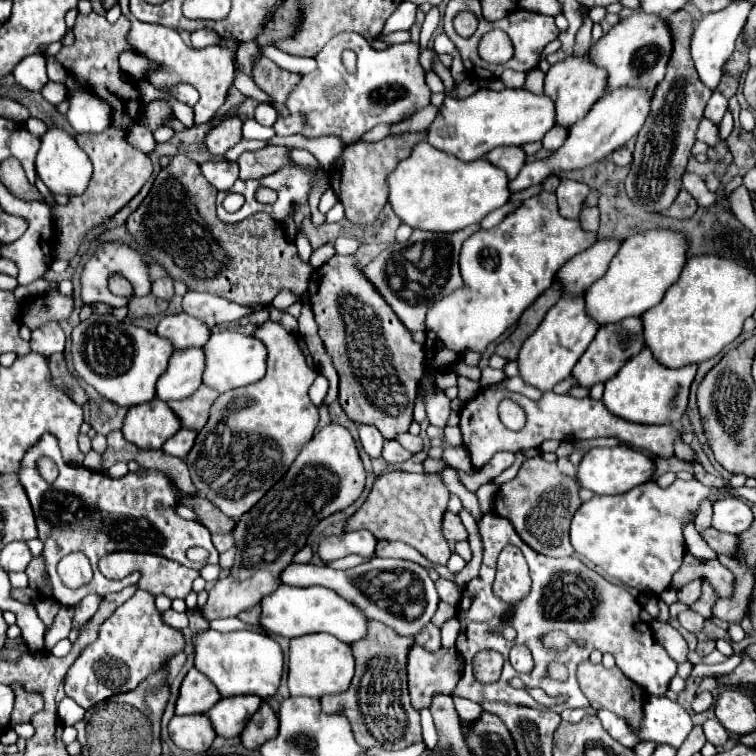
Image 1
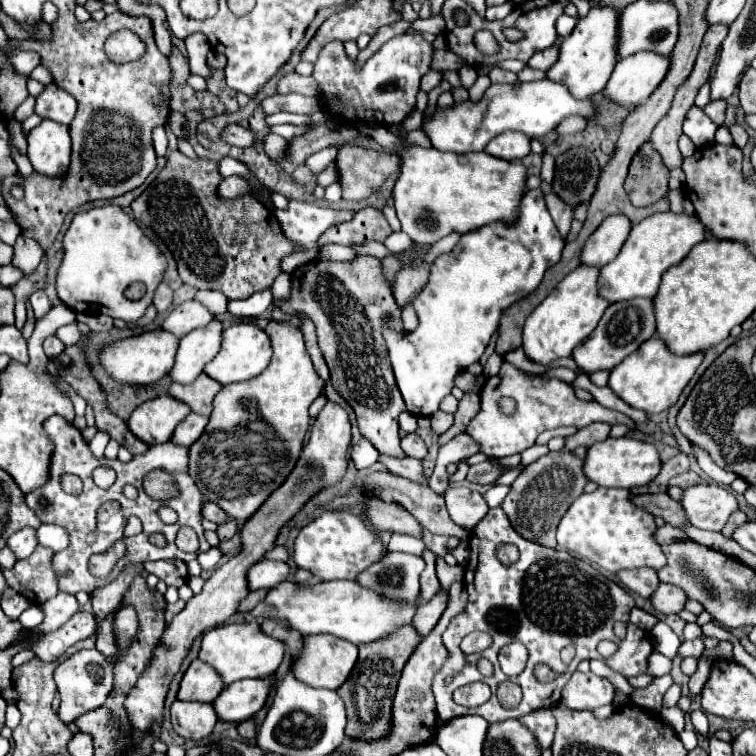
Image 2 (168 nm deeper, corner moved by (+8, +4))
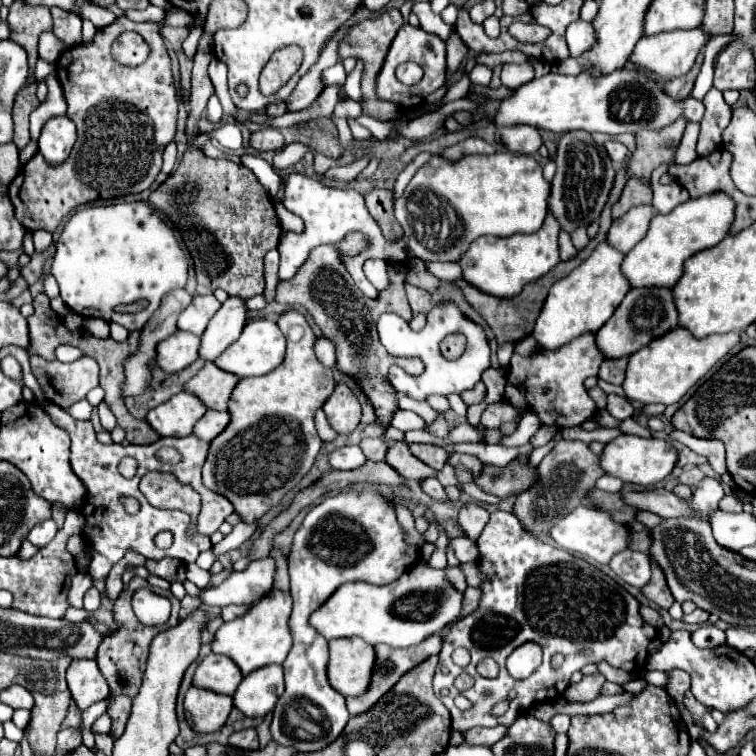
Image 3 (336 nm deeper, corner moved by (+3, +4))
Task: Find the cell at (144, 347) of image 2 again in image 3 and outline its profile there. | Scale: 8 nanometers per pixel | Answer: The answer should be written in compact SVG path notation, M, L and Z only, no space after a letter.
M175 331L171 337L157 343L155 349L157 365L165 373L177 373L189 367L197 359L199 341L201 339L197 335L189 335L187 331Z

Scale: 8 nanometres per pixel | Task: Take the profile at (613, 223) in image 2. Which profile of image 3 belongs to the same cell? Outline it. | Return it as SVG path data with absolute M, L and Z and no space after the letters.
M651 205L635 207L633 211L621 215L611 223L611 229L607 233L607 243L621 253L629 253L645 237L651 217L653 217Z

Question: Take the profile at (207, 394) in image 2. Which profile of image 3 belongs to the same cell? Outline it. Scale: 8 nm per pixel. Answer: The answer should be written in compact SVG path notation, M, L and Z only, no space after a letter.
M205 363L203 369L185 383L185 391L199 397L207 409L225 411L227 399L237 381L239 379L235 375L221 371L215 363Z

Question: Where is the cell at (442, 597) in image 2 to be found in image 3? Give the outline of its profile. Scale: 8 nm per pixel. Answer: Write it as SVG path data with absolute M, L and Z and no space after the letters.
M447 567L447 569L445 569L445 573L447 573L449 583L451 583L459 593L463 593L463 591L467 589L465 577L463 577L463 573L461 573L461 569L459 569L459 567Z

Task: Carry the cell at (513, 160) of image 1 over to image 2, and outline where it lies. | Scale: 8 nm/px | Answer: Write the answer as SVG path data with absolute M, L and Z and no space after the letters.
M504 131L498 137L494 137L486 145L484 151L488 155L494 155L494 157L500 157L506 161L516 161L530 153L530 139L518 131Z

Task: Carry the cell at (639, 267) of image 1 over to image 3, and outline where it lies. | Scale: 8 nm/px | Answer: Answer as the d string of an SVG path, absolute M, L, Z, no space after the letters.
M703 195L701 199L689 199L687 203L677 205L667 215L657 213L651 219L647 235L625 255L621 273L631 287L673 287L683 273L683 261L725 239L731 221L733 201L729 195Z

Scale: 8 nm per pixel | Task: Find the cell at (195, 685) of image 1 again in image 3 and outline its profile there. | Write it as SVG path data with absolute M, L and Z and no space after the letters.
M211 653L199 663L193 675L193 685L205 691L213 691L213 693L233 695L241 679L243 675L241 671L237 671L237 665L231 659Z

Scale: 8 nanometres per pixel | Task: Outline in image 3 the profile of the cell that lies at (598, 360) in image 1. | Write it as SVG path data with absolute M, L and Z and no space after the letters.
M645 287L645 289L631 289L617 311L611 315L609 323L597 331L595 341L597 349L603 353L605 359L619 359L629 357L641 347L649 345L653 339L665 335L677 327L677 309L673 307L673 295L671 289L659 289L659 287Z

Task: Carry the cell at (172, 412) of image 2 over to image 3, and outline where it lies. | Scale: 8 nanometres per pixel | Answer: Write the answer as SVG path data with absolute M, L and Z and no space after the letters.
M181 391L169 401L151 409L147 421L159 437L185 437L193 431L193 425L203 417L205 411L207 409L195 395Z

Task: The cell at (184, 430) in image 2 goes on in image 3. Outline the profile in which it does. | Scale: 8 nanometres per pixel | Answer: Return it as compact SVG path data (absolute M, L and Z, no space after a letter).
M207 411L193 427L193 435L197 435L201 441L211 441L225 429L227 423L229 423L227 411Z

